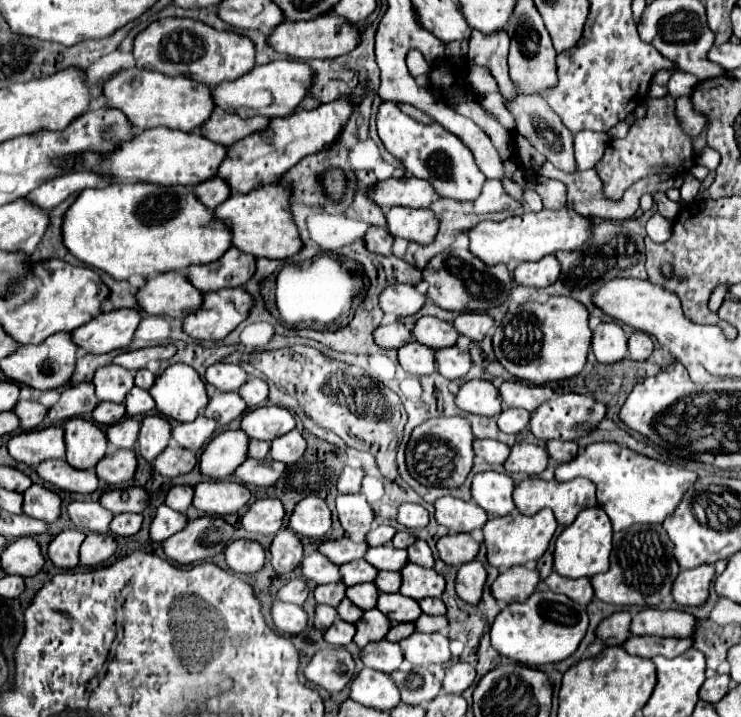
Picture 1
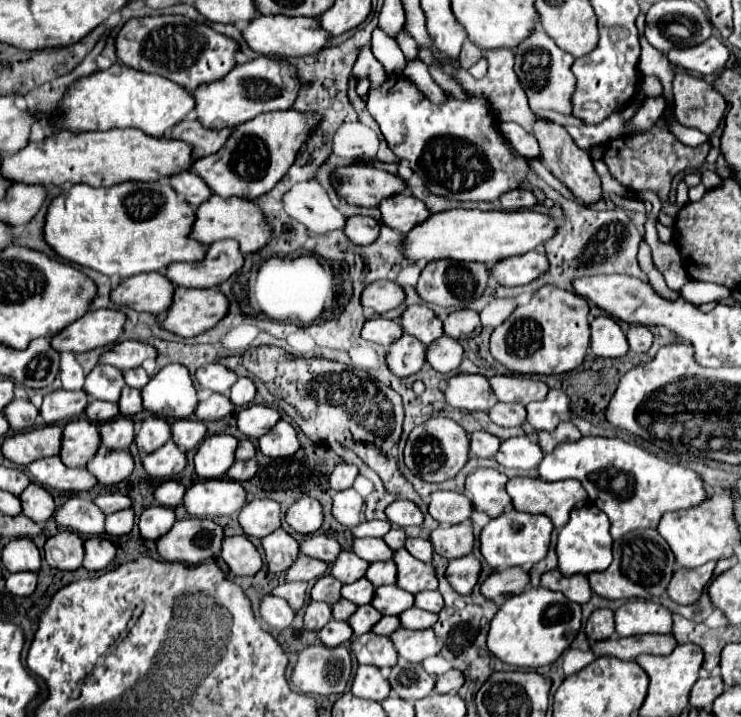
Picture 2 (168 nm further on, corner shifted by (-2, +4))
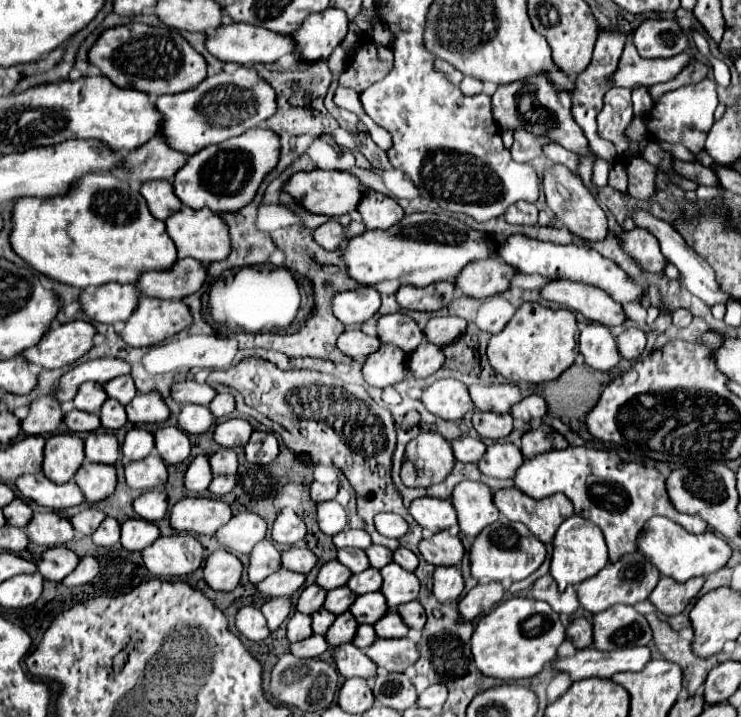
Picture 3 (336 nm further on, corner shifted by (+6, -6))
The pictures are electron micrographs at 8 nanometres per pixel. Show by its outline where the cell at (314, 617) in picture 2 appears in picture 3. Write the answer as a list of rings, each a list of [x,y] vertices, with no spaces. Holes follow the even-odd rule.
[[[294,613],[294,617],[288,621],[288,639],[290,643],[308,639],[314,631],[310,631],[310,617],[302,615],[302,613]]]

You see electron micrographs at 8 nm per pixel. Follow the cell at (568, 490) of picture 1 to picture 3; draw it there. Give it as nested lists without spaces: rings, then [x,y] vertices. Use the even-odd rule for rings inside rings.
[[[516,487],[496,491],[494,505],[510,521],[524,523],[542,543],[550,543],[560,523],[574,515],[570,499],[562,493],[554,493],[546,499],[532,499]]]

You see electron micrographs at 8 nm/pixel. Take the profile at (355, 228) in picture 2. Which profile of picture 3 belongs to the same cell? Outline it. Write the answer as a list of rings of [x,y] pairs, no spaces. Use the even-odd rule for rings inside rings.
[[[328,221],[314,231],[314,239],[320,247],[332,251],[332,249],[338,249],[346,241],[346,233],[338,221]]]

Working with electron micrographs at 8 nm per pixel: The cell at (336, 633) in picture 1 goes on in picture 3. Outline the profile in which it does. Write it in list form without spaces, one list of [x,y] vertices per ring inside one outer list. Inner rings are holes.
[[[312,635],[310,639],[292,643],[292,647],[290,647],[292,655],[302,657],[302,659],[318,657],[318,655],[322,655],[326,649],[328,649],[328,643],[326,643],[326,637],[324,637],[324,635]]]

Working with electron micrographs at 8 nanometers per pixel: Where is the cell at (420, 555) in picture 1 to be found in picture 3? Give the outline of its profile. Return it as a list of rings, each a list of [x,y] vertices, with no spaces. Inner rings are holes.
[[[400,547],[394,551],[394,561],[398,565],[402,565],[406,571],[416,571],[416,567],[418,567],[418,557],[406,547]]]

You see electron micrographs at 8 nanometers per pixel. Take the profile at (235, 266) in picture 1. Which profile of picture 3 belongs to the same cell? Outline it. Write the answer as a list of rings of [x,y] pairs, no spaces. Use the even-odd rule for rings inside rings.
[[[182,259],[174,263],[172,271],[142,273],[136,287],[142,295],[158,299],[184,299],[196,293],[206,281],[206,265],[196,259]]]

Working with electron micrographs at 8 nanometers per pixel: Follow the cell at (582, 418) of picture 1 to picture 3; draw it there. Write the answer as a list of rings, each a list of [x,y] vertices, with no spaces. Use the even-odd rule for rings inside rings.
[[[528,395],[518,405],[512,407],[512,417],[530,423],[532,419],[542,419],[546,411],[548,411],[546,401],[540,395]]]

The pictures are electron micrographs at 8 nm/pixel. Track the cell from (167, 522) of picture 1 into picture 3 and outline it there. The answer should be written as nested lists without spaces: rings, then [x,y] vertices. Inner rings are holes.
[[[128,519],[122,523],[122,537],[120,543],[128,551],[144,551],[160,537],[160,529],[144,519]]]

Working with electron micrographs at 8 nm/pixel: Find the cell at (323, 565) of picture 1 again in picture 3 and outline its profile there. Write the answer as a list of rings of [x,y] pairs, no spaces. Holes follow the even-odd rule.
[[[282,569],[282,571],[276,571],[274,575],[266,577],[256,587],[266,597],[282,597],[282,595],[294,595],[298,589],[302,589],[304,581],[306,581],[304,573],[294,573],[290,569]]]

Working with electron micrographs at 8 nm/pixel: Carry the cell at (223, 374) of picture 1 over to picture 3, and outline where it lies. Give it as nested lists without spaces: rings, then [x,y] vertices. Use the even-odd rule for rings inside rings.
[[[194,379],[176,383],[172,387],[172,399],[180,401],[182,405],[186,405],[186,403],[208,405],[214,397],[216,397],[216,391],[208,383],[196,383]]]

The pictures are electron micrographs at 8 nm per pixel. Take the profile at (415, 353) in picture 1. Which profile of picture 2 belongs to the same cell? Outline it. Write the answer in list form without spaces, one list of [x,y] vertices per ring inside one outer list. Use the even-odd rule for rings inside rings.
[[[402,335],[398,341],[394,341],[394,345],[390,345],[386,353],[386,365],[398,377],[418,373],[424,363],[426,363],[426,347],[410,335]]]

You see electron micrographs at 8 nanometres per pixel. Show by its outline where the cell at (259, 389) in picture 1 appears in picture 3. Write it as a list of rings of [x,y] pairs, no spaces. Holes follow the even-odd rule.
[[[222,393],[222,395],[216,395],[210,403],[210,411],[216,419],[224,419],[224,417],[230,417],[236,409],[236,401],[230,393]]]

